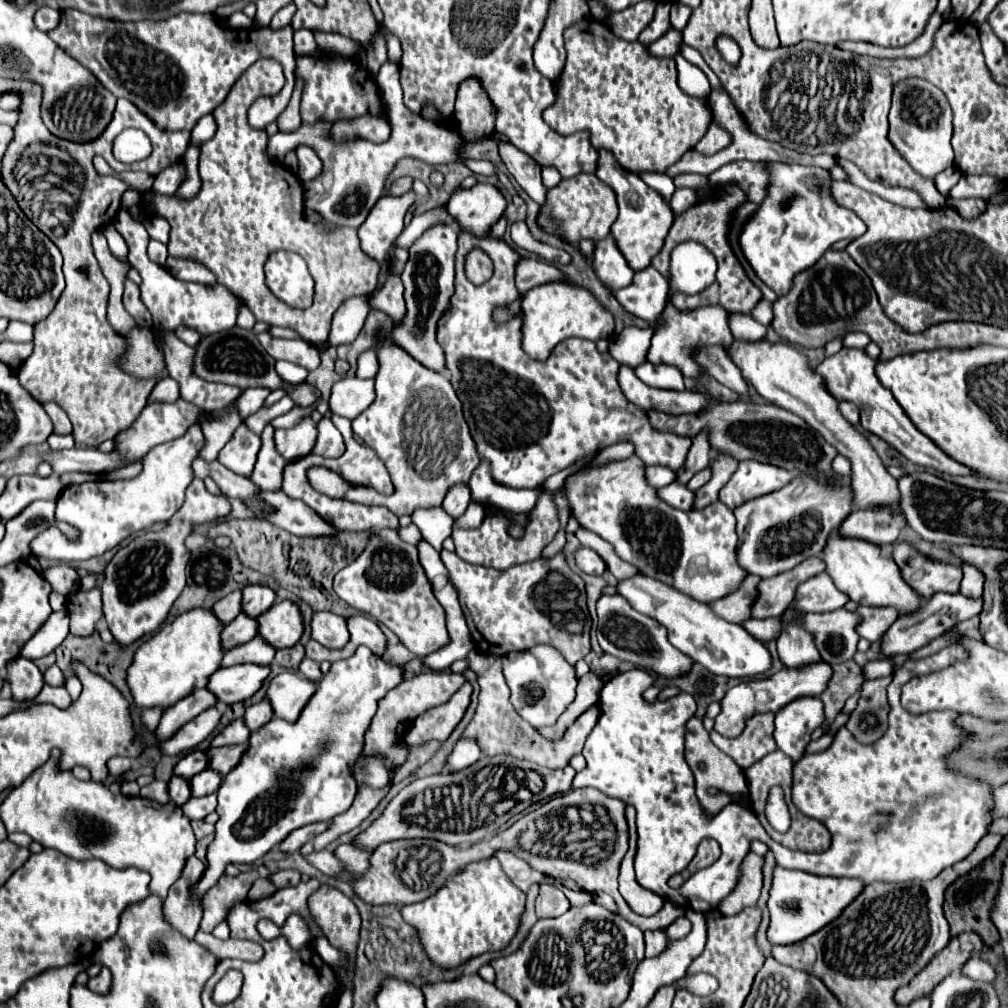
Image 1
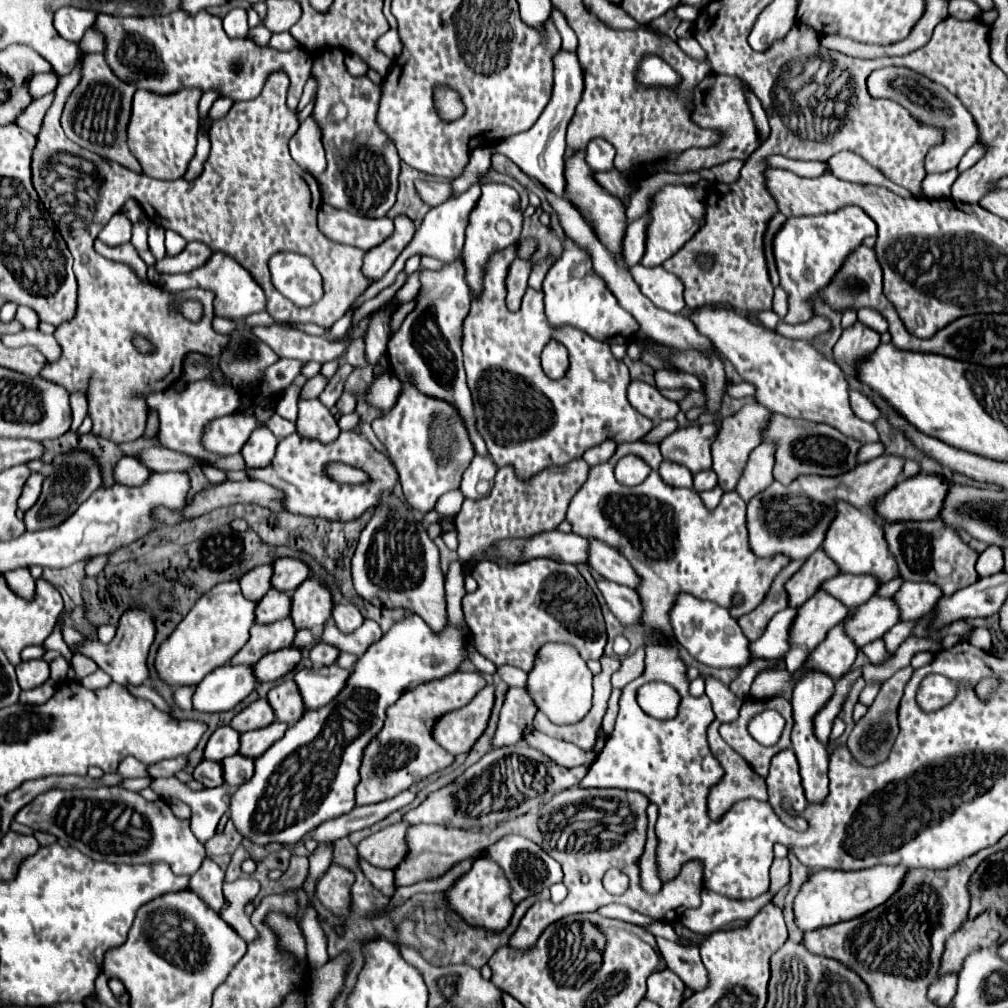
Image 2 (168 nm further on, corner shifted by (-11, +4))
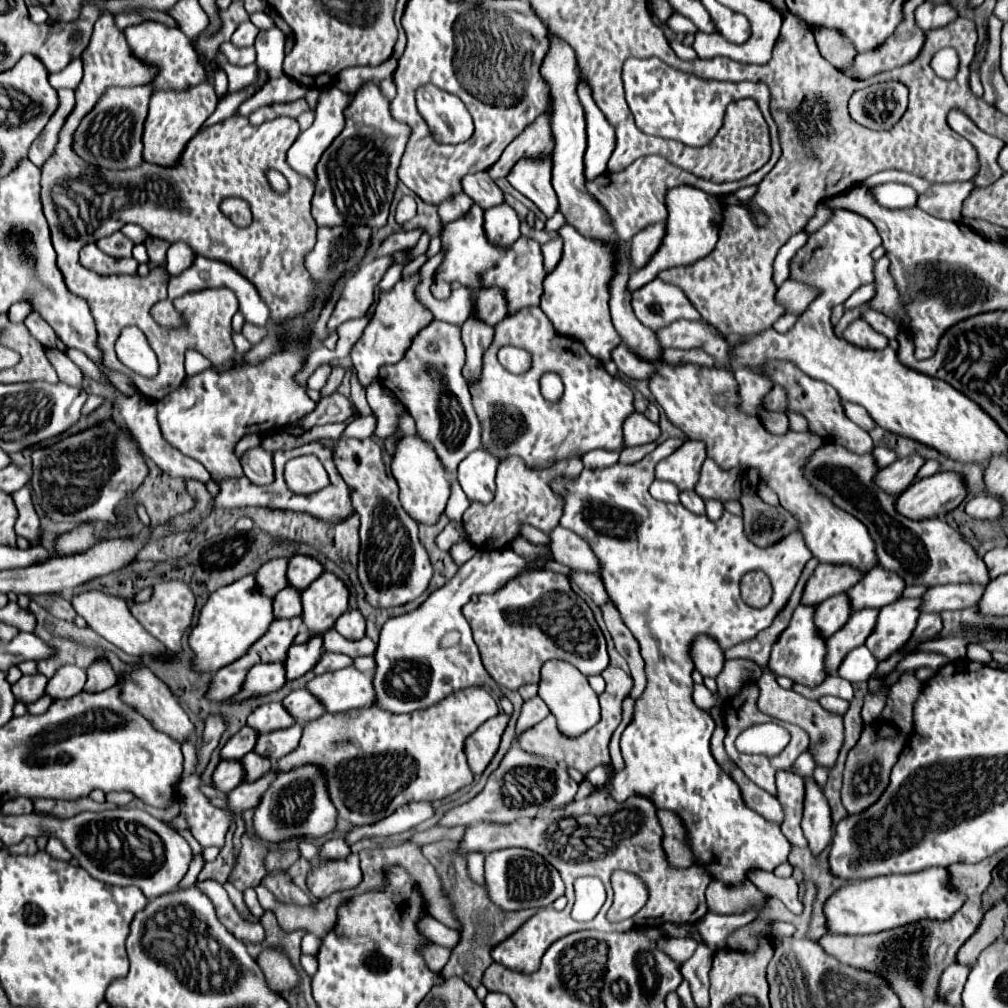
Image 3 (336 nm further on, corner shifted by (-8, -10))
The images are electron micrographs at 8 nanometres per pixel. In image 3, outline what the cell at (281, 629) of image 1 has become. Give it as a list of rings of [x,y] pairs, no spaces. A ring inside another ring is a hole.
[[[324,572],[302,592],[302,622],[310,634],[328,632],[348,608],[348,588],[332,572]]]

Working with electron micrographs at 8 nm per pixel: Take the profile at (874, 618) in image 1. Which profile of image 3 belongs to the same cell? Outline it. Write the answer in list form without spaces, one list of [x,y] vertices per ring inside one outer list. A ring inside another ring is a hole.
[[[948,584],[948,586],[934,586],[928,588],[920,600],[922,612],[944,612],[944,610],[962,610],[968,606],[976,606],[984,588],[982,586],[966,586],[966,584]]]

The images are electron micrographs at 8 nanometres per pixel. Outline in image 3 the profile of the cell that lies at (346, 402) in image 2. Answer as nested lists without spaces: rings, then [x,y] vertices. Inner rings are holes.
[[[414,274],[408,280],[400,280],[390,292],[380,294],[380,302],[376,306],[376,312],[374,312],[370,324],[366,326],[364,334],[354,344],[352,354],[350,354],[362,386],[370,386],[372,382],[378,380],[376,374],[378,374],[380,366],[396,364],[398,360],[402,360],[412,338],[432,320],[432,314],[414,298],[414,286],[418,282],[420,282],[420,276]]]

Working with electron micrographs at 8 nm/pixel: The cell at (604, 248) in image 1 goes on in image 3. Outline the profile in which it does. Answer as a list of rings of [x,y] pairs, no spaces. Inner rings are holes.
[[[658,222],[644,228],[630,240],[630,262],[634,270],[640,270],[642,266],[646,266],[646,262],[658,250],[662,238],[664,238],[664,222]]]

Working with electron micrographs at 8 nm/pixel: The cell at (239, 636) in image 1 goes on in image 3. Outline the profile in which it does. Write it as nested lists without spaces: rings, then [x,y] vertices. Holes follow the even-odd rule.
[[[284,588],[278,596],[274,596],[274,618],[294,618],[302,614],[300,592],[294,588]]]

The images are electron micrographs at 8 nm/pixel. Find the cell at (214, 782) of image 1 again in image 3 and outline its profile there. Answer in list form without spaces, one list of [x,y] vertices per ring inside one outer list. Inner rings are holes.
[[[254,752],[246,754],[246,756],[240,760],[240,764],[244,766],[244,782],[256,782],[256,780],[260,780],[264,774],[268,774],[268,770],[272,768],[266,758],[262,758],[262,756],[254,754]]]

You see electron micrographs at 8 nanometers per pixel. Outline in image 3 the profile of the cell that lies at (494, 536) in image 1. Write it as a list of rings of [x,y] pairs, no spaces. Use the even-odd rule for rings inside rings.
[[[518,456],[502,460],[496,474],[494,500],[488,506],[474,502],[462,518],[468,540],[484,550],[502,550],[508,544],[512,544],[514,538],[520,536],[522,524],[530,524],[538,530],[552,532],[560,524],[560,514],[564,510],[564,502],[560,502],[560,498],[556,498],[556,492],[552,490],[552,478],[556,478],[556,474],[568,474],[568,478],[576,478],[576,474],[580,474],[582,468],[584,466],[580,458],[568,458],[544,470],[526,468]]]

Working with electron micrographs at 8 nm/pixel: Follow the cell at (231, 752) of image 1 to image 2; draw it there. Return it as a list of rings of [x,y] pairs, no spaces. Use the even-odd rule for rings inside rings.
[[[273,722],[273,724],[265,726],[265,728],[241,734],[239,754],[251,756],[251,758],[259,758],[271,744],[281,740],[281,736],[285,734],[287,728],[289,728],[289,724],[285,724],[285,722]]]

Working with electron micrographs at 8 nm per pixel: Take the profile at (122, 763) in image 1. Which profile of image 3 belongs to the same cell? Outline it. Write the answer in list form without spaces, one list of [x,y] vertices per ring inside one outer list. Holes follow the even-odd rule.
[[[110,792],[110,794],[106,794],[106,800],[114,802],[116,806],[126,806],[128,802],[134,800],[134,794],[128,794],[128,792]]]

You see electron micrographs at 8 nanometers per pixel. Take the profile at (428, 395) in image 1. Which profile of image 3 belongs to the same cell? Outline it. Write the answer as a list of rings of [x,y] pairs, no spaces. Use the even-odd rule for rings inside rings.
[[[418,434],[402,436],[396,442],[396,452],[390,468],[392,468],[392,476],[400,486],[400,502],[406,508],[406,512],[416,522],[436,524],[450,498],[450,480],[438,454],[432,450],[432,444],[424,442],[424,438],[418,438]]]

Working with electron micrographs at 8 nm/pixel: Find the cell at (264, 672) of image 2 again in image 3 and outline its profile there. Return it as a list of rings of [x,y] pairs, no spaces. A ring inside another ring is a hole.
[[[312,636],[306,644],[290,646],[288,656],[284,660],[286,680],[296,680],[304,676],[312,666],[320,660],[322,654],[322,636]]]

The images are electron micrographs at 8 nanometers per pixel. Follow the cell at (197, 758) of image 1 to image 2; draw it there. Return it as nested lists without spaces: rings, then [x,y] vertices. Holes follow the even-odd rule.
[[[231,726],[217,728],[205,748],[205,760],[223,760],[227,756],[237,754],[239,750],[239,732]]]

